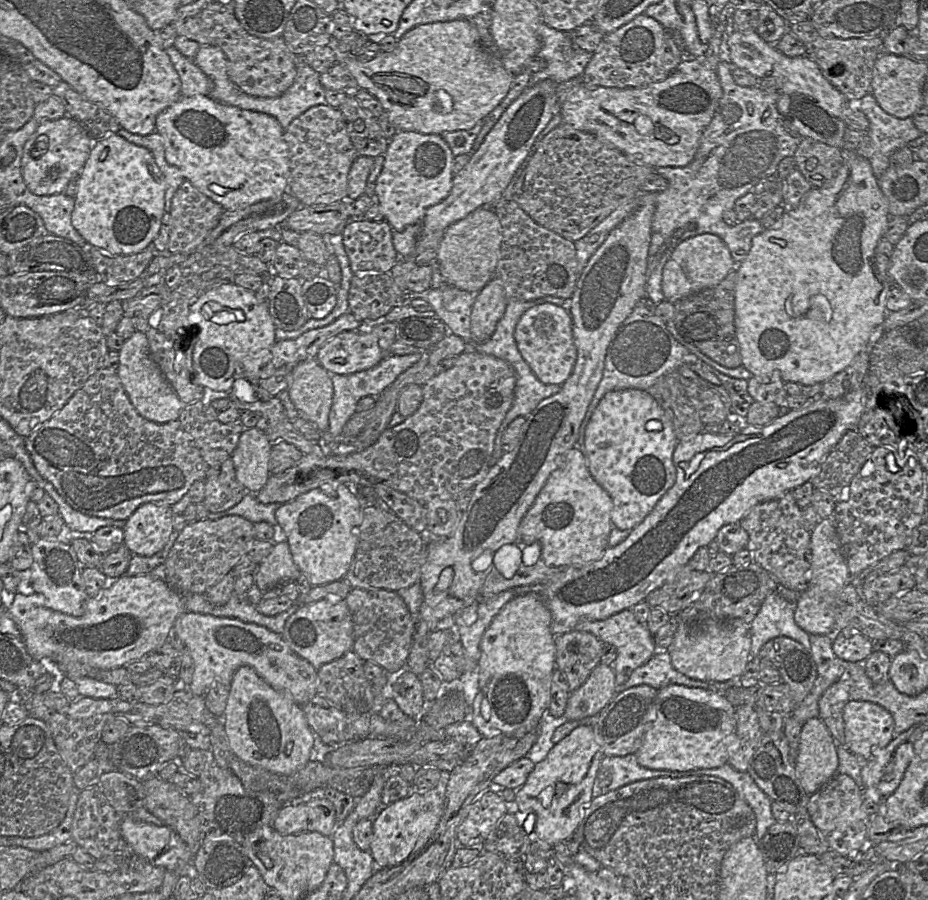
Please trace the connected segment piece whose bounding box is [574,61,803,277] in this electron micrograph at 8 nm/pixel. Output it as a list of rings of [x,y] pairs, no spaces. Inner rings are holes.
[[[719,61],[717,75],[723,90],[718,108],[707,128],[704,130],[698,150],[693,161],[685,167],[655,168],[657,174],[663,176],[669,186],[660,193],[640,193],[632,200],[614,210],[601,223],[595,226],[586,236],[574,242],[577,257],[577,272],[581,275],[591,256],[602,245],[607,236],[638,208],[645,204],[655,204],[655,213],[652,220],[651,245],[648,258],[648,277],[665,252],[673,252],[683,241],[700,234],[708,233],[720,237],[728,247],[735,264],[742,263],[752,246],[752,240],[765,230],[761,221],[750,218],[734,226],[723,221],[723,214],[734,208],[735,202],[746,195],[762,179],[775,176],[778,165],[785,157],[794,156],[802,136],[793,128],[792,124],[777,110],[779,93],[768,93],[758,87],[742,87],[735,83],[729,64]],[[685,228],[685,233],[672,239],[675,230]]]

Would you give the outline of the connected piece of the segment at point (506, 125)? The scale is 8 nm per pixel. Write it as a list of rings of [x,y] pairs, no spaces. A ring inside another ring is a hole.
[[[544,80],[526,88],[505,110],[479,149],[471,155],[469,162],[454,175],[449,195],[427,209],[421,221],[422,236],[445,231],[451,224],[465,218],[475,209],[503,196],[505,188],[527,157],[538,135],[554,115],[560,112],[556,98],[557,85],[552,80]]]

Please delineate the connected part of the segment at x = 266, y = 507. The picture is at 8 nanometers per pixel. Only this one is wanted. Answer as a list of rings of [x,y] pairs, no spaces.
[[[248,493],[234,507],[223,512],[209,513],[207,519],[218,520],[225,516],[241,516],[251,523],[268,522],[276,525],[276,510],[281,506],[280,503],[263,504],[258,501],[254,493]]]

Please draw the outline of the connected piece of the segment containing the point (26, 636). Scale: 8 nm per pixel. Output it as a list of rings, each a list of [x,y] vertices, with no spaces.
[[[150,574],[134,577],[122,575],[102,589],[94,598],[88,598],[84,613],[79,617],[48,609],[43,596],[37,593],[17,593],[8,608],[21,632],[30,656],[39,662],[79,662],[98,669],[115,669],[147,655],[168,641],[177,618],[186,610],[182,595],[165,581]]]

